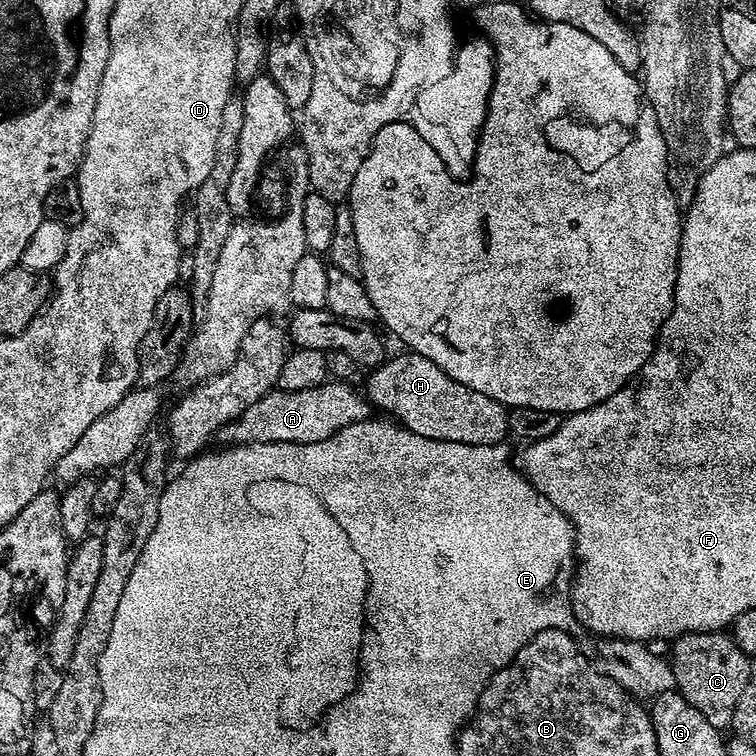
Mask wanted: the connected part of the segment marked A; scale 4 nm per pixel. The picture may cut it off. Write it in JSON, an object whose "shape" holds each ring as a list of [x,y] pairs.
{"shape":[[[329,382],[320,388],[281,392],[273,390],[258,398],[254,406],[246,406],[238,418],[234,418],[218,433],[224,446],[241,444],[313,444],[331,440],[343,433],[346,426],[369,419],[369,401],[363,391],[355,392],[348,382]]]}

